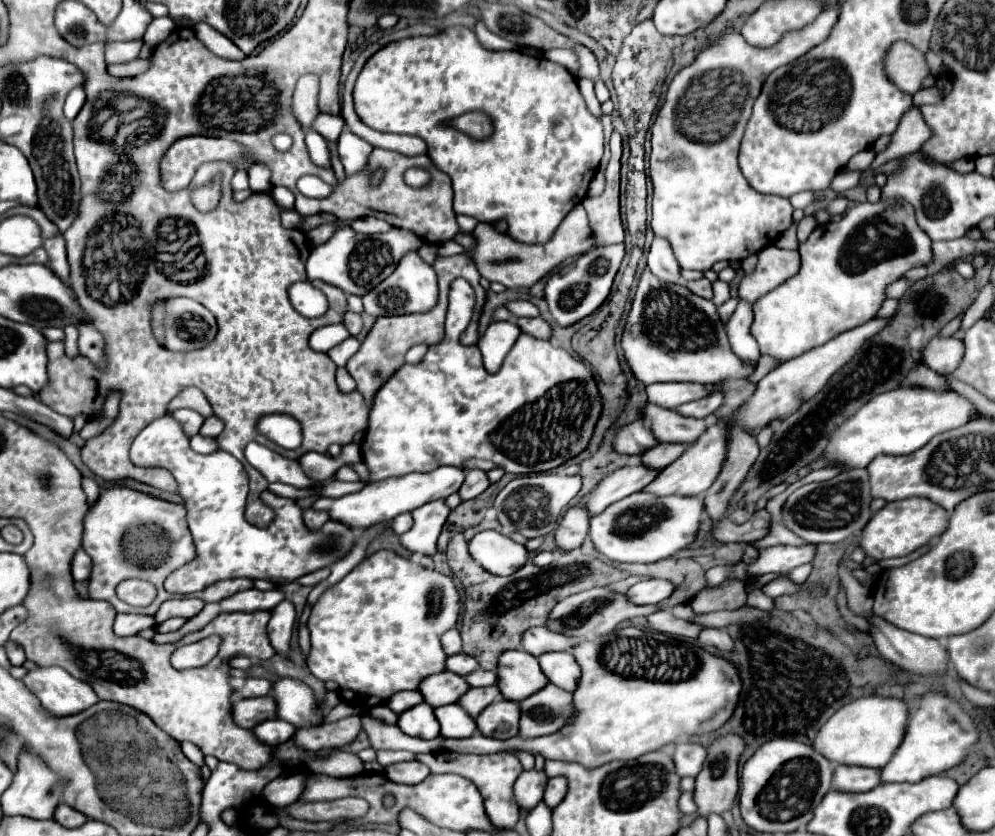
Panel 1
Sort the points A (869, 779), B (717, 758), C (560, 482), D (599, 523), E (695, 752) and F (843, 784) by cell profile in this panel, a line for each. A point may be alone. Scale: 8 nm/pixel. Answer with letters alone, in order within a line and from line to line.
A F
B
C
D
E

